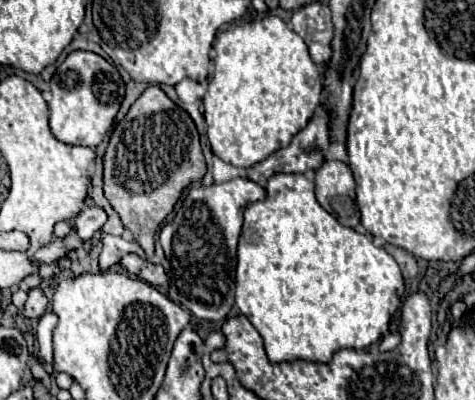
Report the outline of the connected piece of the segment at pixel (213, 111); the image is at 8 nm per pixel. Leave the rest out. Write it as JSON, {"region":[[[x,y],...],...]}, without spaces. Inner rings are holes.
{"region":[[[264,16],[257,22],[239,24],[233,30],[225,30],[215,38],[215,68],[203,96],[205,120],[209,124],[207,138],[213,154],[237,168],[251,168],[265,160],[279,148],[285,148],[293,136],[307,126],[311,116],[321,104],[321,72],[311,60],[307,44],[297,36],[279,16]]]}

